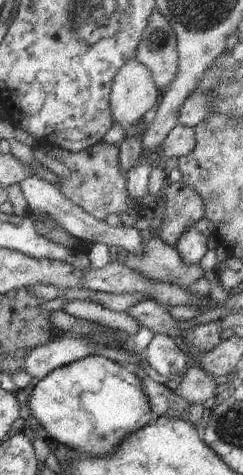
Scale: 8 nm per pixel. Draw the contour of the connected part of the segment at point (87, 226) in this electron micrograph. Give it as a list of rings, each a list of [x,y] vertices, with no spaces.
[[[28,176],[19,184],[22,193],[29,205],[30,212],[39,212],[49,216],[55,222],[58,222],[71,236],[90,245],[104,243],[112,247],[121,248],[123,252],[139,254],[143,242],[140,231],[137,228],[120,226],[118,228],[109,226],[104,220],[97,220],[93,215],[86,213],[78,204],[72,203],[56,185],[52,185],[39,176]]]

